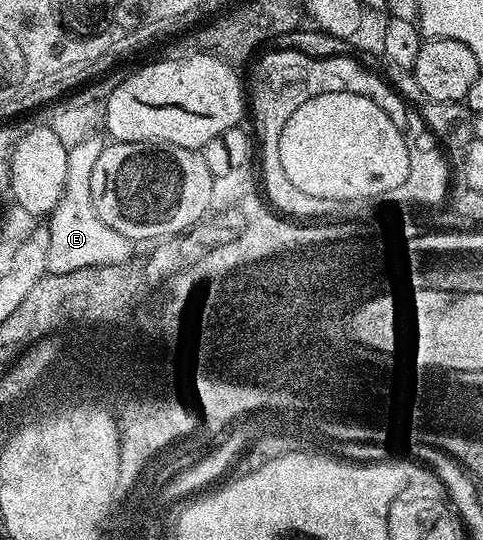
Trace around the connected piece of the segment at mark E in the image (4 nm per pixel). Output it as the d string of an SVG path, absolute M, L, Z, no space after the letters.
M89 135L69 148L67 183L63 195L47 219L49 230L47 269L48 274L67 274L91 266L123 264L132 260L134 242L108 227L95 210L91 198L91 174L95 161L102 154L105 143L97 135Z

